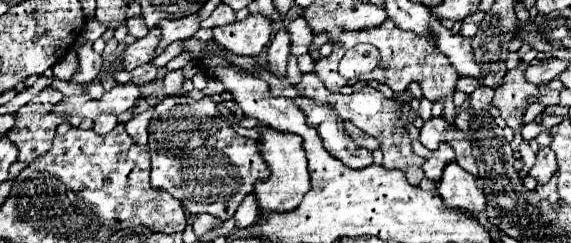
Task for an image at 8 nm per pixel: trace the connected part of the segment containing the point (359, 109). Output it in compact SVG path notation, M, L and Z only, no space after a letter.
M258 67L258 73L254 73L256 77L262 77L266 83L270 83L272 87L272 95L274 97L298 97L298 95L306 95L310 99L324 99L330 103L336 103L336 113L342 117L342 121L350 121L352 125L356 125L358 129L362 129L366 135L372 135L380 141L380 149L384 153L384 167L386 169L400 169L406 173L408 181L412 185L420 185L420 181L424 179L424 171L422 171L422 163L424 159L418 157L412 151L412 140L408 137L408 124L413 123L417 117L417 113L411 111L410 113L400 115L398 109L402 105L400 99L396 97L384 97L378 89L372 87L364 87L352 95L342 95L342 93L332 93L324 87L324 81L320 81L320 77L316 77L316 73L306 73L302 75L302 81L298 87L292 87L288 83L286 77L276 77L274 73L270 73L268 69Z

